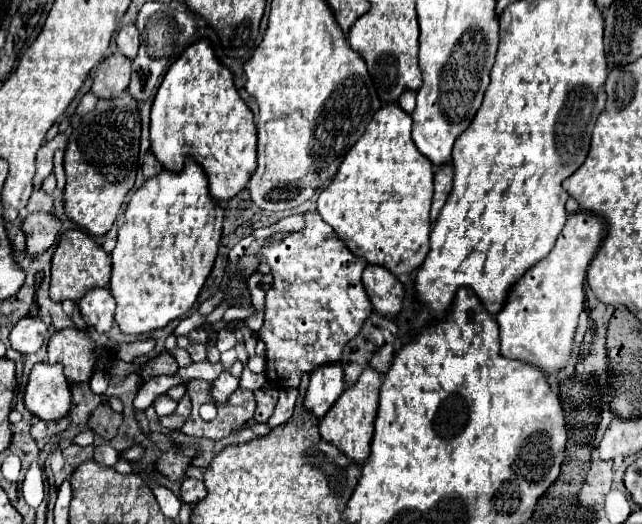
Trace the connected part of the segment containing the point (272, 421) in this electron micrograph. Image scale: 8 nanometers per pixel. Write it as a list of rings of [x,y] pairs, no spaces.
[[[292,387],[290,389],[280,389],[280,397],[278,397],[278,403],[276,403],[274,415],[268,419],[270,429],[276,429],[278,425],[286,423],[292,417],[296,397],[298,397],[298,389],[292,389]]]

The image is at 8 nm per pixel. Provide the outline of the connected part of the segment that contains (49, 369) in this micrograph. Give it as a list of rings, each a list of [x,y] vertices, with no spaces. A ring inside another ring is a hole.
[[[36,363],[24,389],[24,407],[44,421],[54,421],[66,417],[70,405],[72,395],[62,365]]]

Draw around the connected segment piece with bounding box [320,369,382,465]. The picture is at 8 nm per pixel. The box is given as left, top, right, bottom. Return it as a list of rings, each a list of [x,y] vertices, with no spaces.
[[[366,369],[366,373],[362,373],[362,377],[358,379],[358,385],[354,385],[354,389],[346,389],[340,399],[330,407],[330,411],[320,419],[320,437],[338,447],[356,465],[362,465],[370,455],[374,419],[378,413],[380,383],[382,377],[378,377],[374,369]]]

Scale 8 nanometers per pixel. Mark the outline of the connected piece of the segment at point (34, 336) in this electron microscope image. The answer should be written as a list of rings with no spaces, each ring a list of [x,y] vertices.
[[[38,317],[20,319],[10,331],[10,345],[22,355],[36,353],[46,339],[46,325]]]

